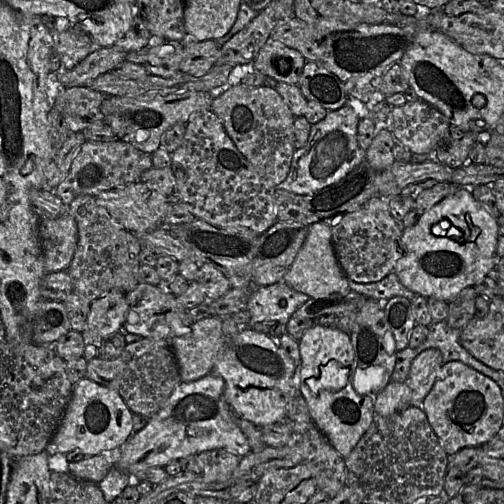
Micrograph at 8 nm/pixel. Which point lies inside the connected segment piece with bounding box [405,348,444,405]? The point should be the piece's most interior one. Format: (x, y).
(425, 368)

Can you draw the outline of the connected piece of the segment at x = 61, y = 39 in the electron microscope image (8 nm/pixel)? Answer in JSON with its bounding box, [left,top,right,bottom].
[52,29,94,70]

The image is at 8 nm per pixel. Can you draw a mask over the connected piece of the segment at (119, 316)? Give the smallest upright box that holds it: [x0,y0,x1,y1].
[81,290,128,347]

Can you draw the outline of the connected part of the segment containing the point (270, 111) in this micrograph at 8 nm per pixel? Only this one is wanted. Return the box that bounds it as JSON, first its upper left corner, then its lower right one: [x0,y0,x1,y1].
[210,83,296,187]

